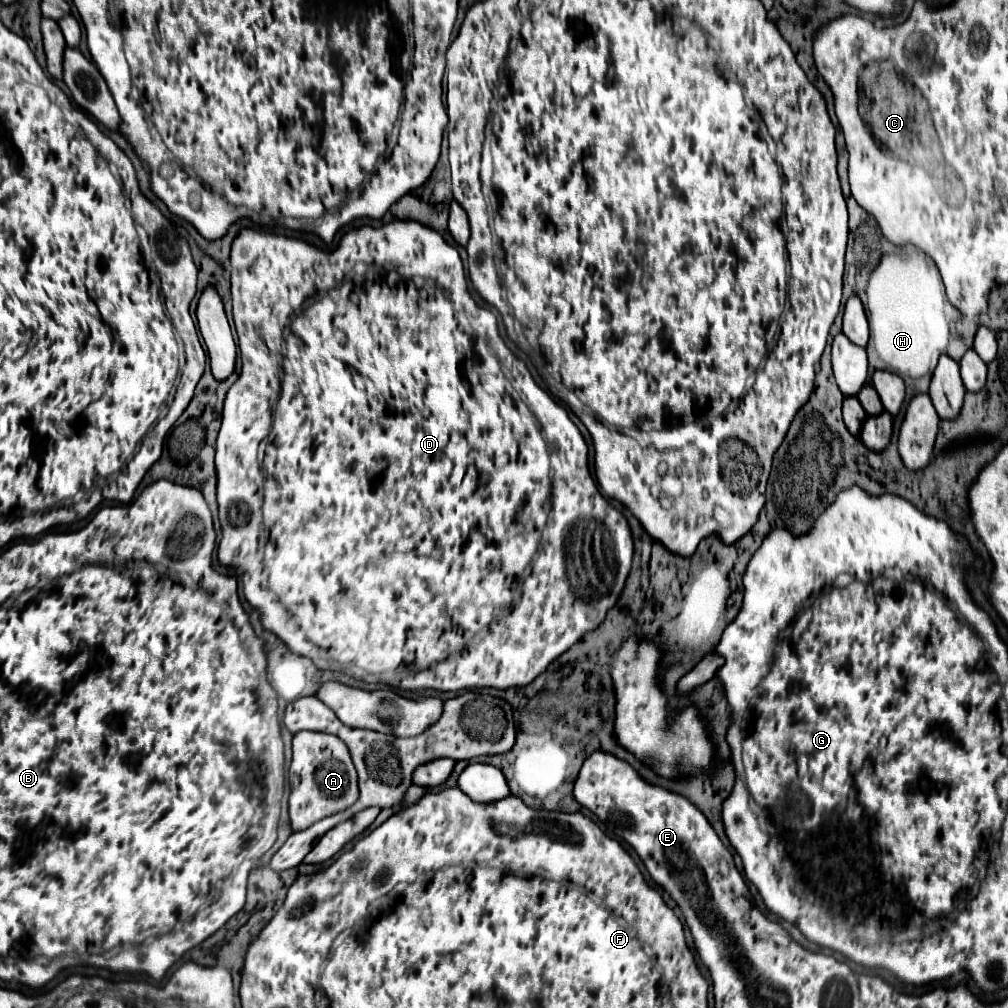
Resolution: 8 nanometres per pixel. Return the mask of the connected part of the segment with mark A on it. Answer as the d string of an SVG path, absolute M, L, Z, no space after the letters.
M298 731L292 739L292 763L290 763L290 775L298 777L298 785L292 787L290 797L288 797L288 813L290 813L290 825L292 831L302 831L306 827L310 827L312 823L330 817L338 811L348 809L350 805L356 803L358 799L358 777L356 777L356 769L352 765L350 753L346 749L346 745L328 733L316 733L316 731Z

